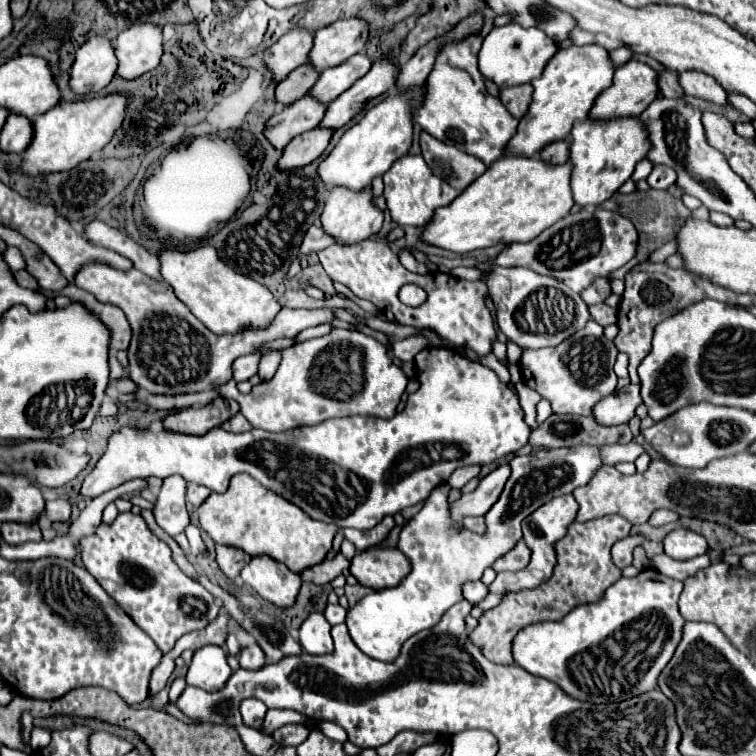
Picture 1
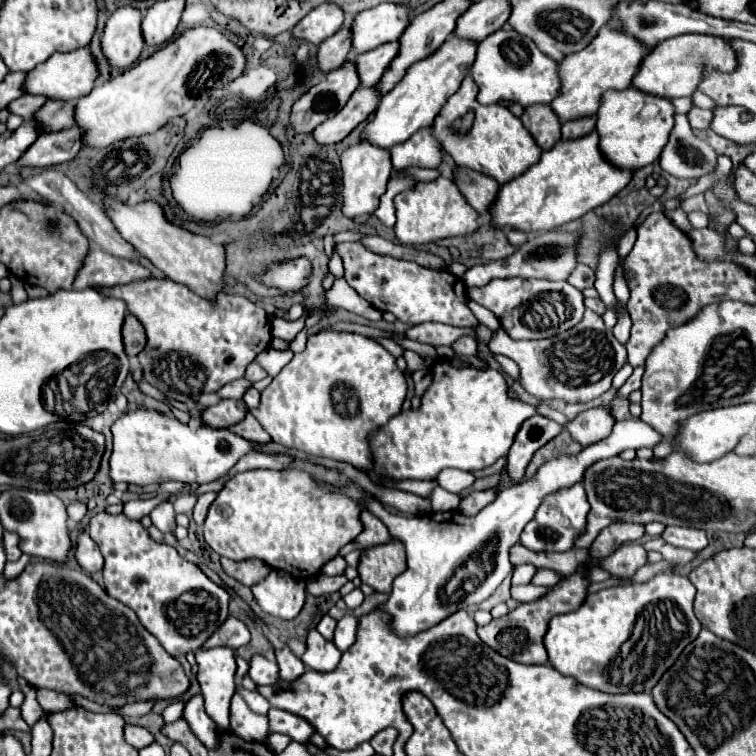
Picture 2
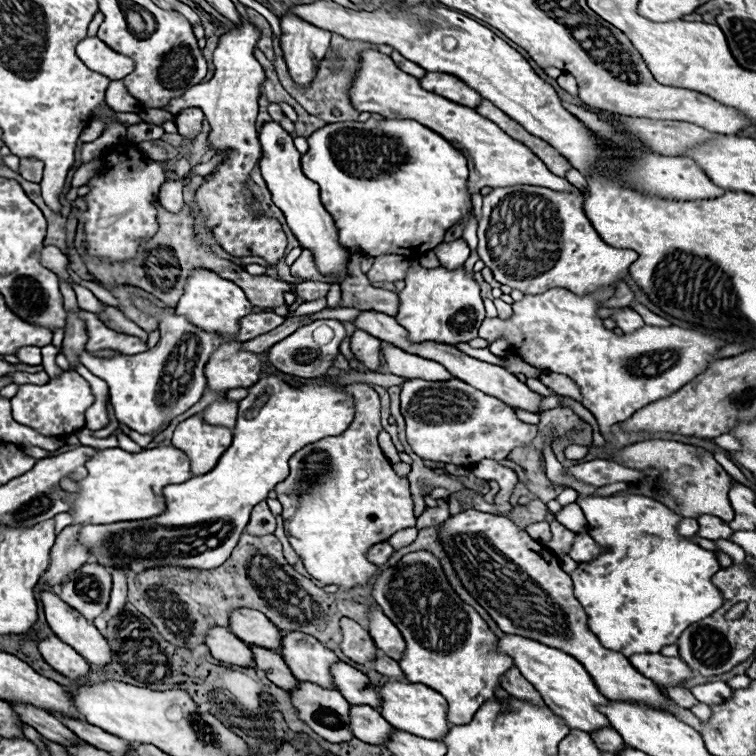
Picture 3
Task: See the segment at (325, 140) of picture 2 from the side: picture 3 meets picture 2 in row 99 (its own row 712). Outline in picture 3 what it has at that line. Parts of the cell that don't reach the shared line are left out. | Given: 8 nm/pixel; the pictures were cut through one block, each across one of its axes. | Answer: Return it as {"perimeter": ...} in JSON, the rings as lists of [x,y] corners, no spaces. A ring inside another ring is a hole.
{"perimeter":[[[350,706],[350,718],[356,738],[374,746],[386,746],[390,740],[388,736],[394,732],[394,728],[380,716],[380,712],[370,706]]]}

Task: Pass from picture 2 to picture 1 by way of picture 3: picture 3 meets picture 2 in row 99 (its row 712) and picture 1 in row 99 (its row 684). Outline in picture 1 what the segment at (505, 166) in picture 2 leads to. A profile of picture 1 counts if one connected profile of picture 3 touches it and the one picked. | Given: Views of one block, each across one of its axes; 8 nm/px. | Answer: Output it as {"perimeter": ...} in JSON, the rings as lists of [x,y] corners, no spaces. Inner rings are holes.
{"perimeter":[[[468,36],[460,44],[446,44],[442,48],[434,70],[426,80],[424,106],[414,112],[414,120],[436,140],[452,144],[490,166],[494,160],[506,154],[506,144],[516,134],[518,120],[504,108],[498,98],[488,94],[478,70],[480,44],[480,36]]]}

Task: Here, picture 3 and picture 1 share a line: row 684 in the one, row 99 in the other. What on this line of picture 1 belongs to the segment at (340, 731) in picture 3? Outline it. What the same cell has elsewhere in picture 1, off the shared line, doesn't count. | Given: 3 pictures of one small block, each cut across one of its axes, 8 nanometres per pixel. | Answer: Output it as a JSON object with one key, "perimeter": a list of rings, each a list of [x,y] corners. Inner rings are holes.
{"perimeter":[[[306,94],[274,114],[266,124],[264,136],[274,144],[274,148],[284,148],[292,138],[316,128],[324,118],[326,110],[326,104]]]}

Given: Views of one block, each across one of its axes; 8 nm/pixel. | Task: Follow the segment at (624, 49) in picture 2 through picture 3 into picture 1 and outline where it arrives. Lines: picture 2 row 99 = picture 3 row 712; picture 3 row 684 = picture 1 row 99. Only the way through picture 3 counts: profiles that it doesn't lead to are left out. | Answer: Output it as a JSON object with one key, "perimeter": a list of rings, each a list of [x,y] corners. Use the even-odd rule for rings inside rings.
{"perimeter":[[[572,44],[568,48],[560,48],[556,56],[552,56],[552,60],[546,64],[542,76],[538,80],[532,80],[534,100],[528,114],[520,120],[518,132],[508,142],[506,156],[536,156],[546,144],[564,140],[570,134],[572,124],[576,120],[584,120],[598,94],[612,84],[614,70],[616,68],[610,60],[608,50],[598,44]]]}

